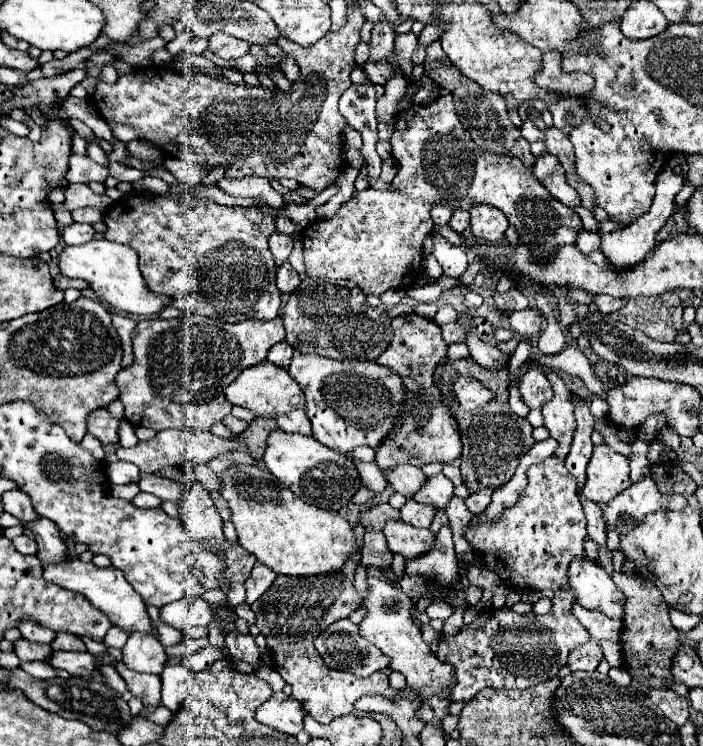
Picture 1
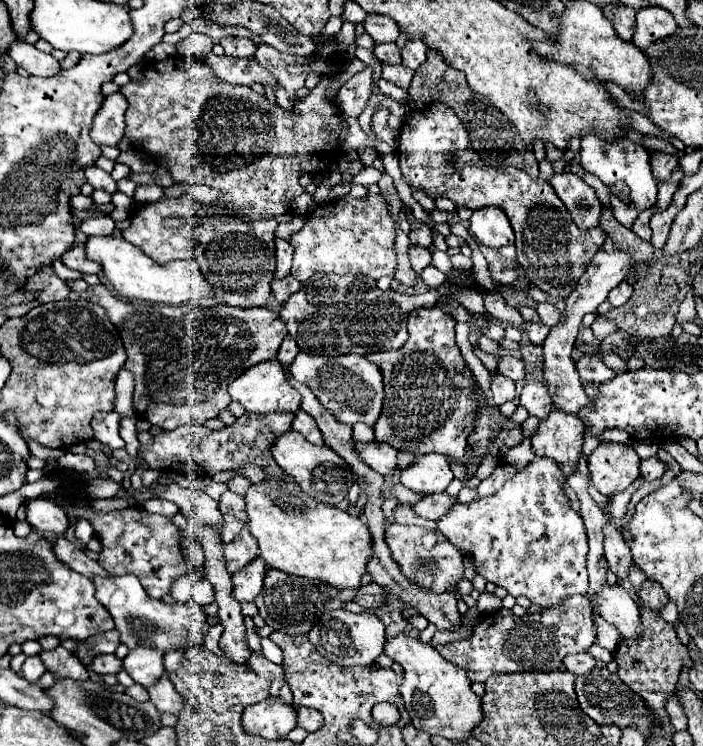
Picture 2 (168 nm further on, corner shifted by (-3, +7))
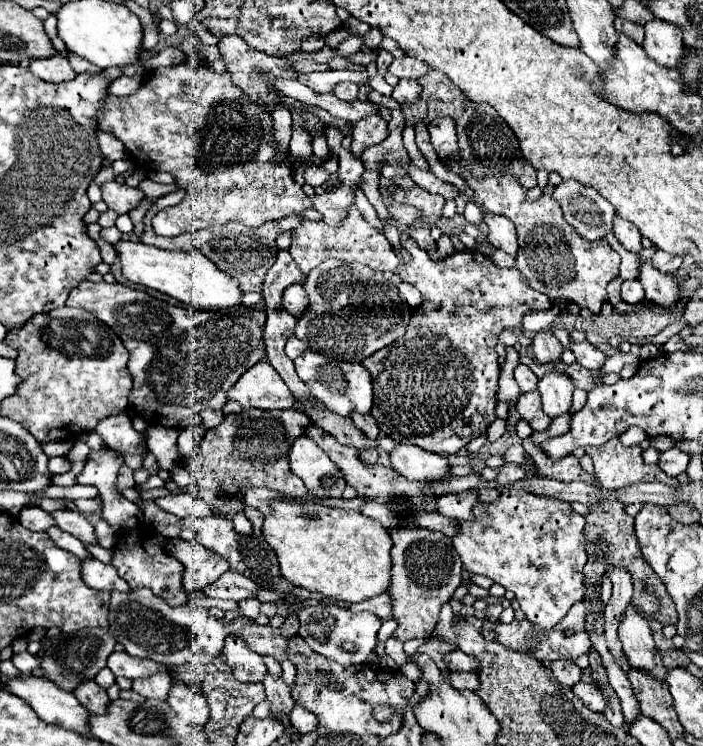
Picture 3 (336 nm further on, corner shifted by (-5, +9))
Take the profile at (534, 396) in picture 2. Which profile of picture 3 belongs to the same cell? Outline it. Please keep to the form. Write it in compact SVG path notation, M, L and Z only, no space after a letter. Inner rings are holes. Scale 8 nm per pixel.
M538 392L522 394L516 400L516 410L522 416L522 420L526 420L530 424L530 428L536 432L544 432L550 424L550 418L546 414L542 414L541 396Z

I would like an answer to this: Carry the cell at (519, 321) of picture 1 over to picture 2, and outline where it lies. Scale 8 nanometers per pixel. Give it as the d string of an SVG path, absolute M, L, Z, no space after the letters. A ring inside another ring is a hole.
M524 322L522 330L528 334L530 342L534 344L542 344L550 332L550 326L546 326L544 322Z

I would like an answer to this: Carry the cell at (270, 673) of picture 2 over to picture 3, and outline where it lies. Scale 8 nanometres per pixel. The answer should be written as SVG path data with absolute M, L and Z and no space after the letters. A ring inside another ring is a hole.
M270 674L264 678L264 688L266 688L266 700L270 702L270 716L282 722L280 712L290 712L294 708L294 700L290 696L290 688L284 684L282 678L272 678Z

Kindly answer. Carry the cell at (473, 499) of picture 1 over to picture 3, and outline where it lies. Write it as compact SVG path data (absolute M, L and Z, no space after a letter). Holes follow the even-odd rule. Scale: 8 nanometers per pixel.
M506 464L506 466L500 468L500 476L494 482L500 484L500 486L506 486L506 484L512 484L512 482L522 480L522 478L526 478L526 472L524 472L522 466L518 466L518 464Z

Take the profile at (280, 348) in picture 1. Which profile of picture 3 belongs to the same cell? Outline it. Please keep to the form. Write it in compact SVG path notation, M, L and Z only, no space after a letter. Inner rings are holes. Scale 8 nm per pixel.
M292 336L292 338L286 342L286 354L288 354L292 360L294 360L294 358L298 358L304 350L306 350L304 342L302 342L302 340L298 340L296 336Z

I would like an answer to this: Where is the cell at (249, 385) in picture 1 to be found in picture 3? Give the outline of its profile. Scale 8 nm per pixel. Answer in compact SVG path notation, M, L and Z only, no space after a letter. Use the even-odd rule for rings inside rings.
M260 360L238 378L238 382L228 390L228 400L242 404L242 408L260 410L284 410L294 406L292 392L266 360Z

